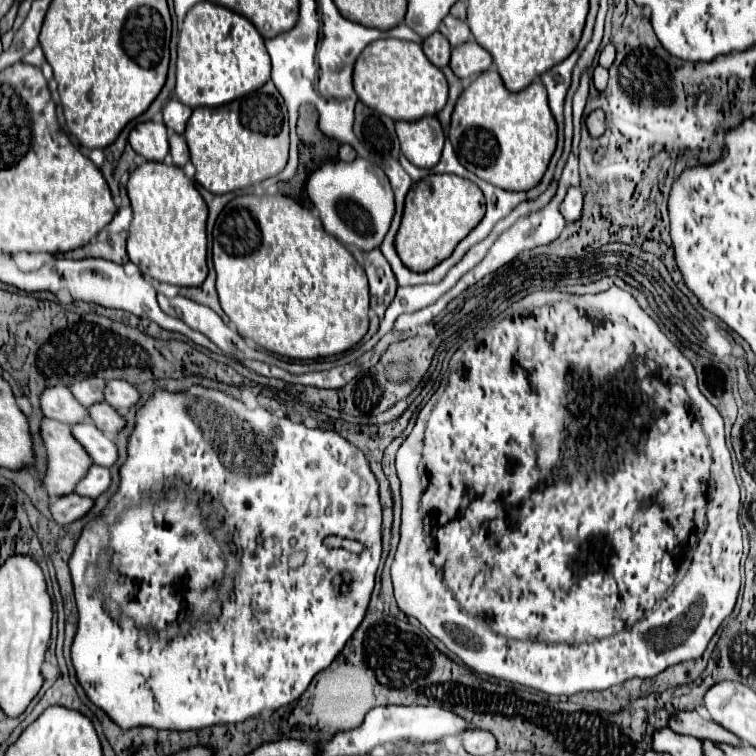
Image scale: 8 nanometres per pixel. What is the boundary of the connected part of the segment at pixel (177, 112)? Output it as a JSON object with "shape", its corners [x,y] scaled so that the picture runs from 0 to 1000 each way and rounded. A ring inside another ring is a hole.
{"shape":[[[228,130],[217,140],[217,164],[220,164],[220,169],[225,169],[230,175],[243,177],[243,169],[246,169],[246,161],[249,161],[251,151],[254,151],[254,146],[249,140],[243,140],[241,135]]]}

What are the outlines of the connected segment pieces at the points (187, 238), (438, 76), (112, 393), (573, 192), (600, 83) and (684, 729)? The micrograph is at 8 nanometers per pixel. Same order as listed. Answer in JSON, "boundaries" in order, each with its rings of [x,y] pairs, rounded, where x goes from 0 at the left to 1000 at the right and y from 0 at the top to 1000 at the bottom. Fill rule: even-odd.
{"boundaries":[[[[190,214],[172,228],[169,262],[175,270],[175,296],[169,307],[169,341],[185,354],[185,360],[201,370],[222,373],[233,378],[265,378],[275,362],[272,354],[272,286],[275,275],[257,241],[243,233],[241,222],[220,220],[217,214]]],[[[511,50],[487,58],[471,77],[466,103],[476,135],[519,159],[577,153],[593,130],[593,111],[585,93],[561,74],[556,58],[529,50]]],[[[143,503],[138,511],[138,529],[148,540],[172,540],[183,529],[183,516],[164,503]]],[[[754,246],[741,270],[741,283],[749,288],[749,294],[757,294],[757,291],[767,288],[767,278],[770,278],[770,254],[767,254],[767,249]]],[[[788,87],[786,90],[786,98],[783,98],[783,106],[786,106],[788,119],[796,122],[802,116],[802,108],[804,108],[804,93],[799,93],[796,87]]],[[[894,942],[884,950],[884,960],[897,971],[910,971],[918,976],[937,976],[942,981],[960,981],[960,984],[979,984],[974,974],[968,974],[960,963],[950,960],[942,952],[929,950],[923,942]]]]}

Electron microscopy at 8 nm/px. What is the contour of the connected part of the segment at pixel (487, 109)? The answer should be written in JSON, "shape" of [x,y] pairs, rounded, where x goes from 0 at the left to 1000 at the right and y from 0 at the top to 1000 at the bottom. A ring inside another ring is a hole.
{"shape":[[[653,90],[638,95],[608,124],[593,183],[606,214],[632,235],[669,251],[701,251],[720,233],[735,196],[735,161],[725,143],[720,111],[706,106],[688,122],[672,122]]]}

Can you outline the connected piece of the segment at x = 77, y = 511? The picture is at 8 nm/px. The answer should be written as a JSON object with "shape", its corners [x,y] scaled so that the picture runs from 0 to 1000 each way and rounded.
{"shape":[[[87,653],[66,661],[66,680],[77,693],[93,693],[108,685],[122,672],[122,667],[124,661],[119,659],[108,659],[103,653]]]}

